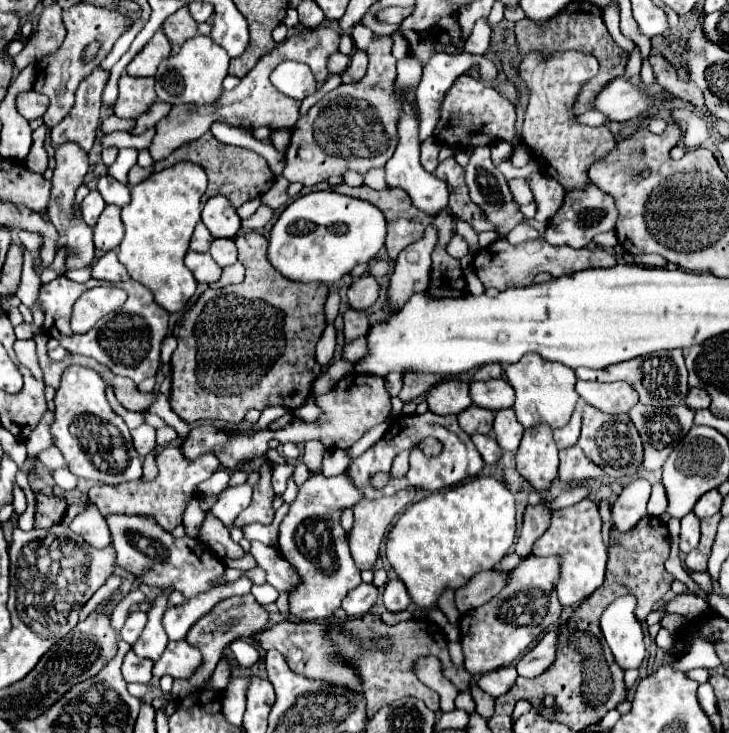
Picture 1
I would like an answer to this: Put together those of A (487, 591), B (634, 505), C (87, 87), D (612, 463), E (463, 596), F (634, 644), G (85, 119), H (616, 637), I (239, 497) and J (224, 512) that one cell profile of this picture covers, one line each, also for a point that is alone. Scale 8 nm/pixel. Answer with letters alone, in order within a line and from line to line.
A E
B
C G
D
F H
I J

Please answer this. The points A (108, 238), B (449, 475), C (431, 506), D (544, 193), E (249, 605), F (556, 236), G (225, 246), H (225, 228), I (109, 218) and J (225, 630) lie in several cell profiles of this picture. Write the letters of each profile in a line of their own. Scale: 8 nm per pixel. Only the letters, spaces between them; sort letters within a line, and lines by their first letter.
A I
B
C
D
E J
F
G
H

